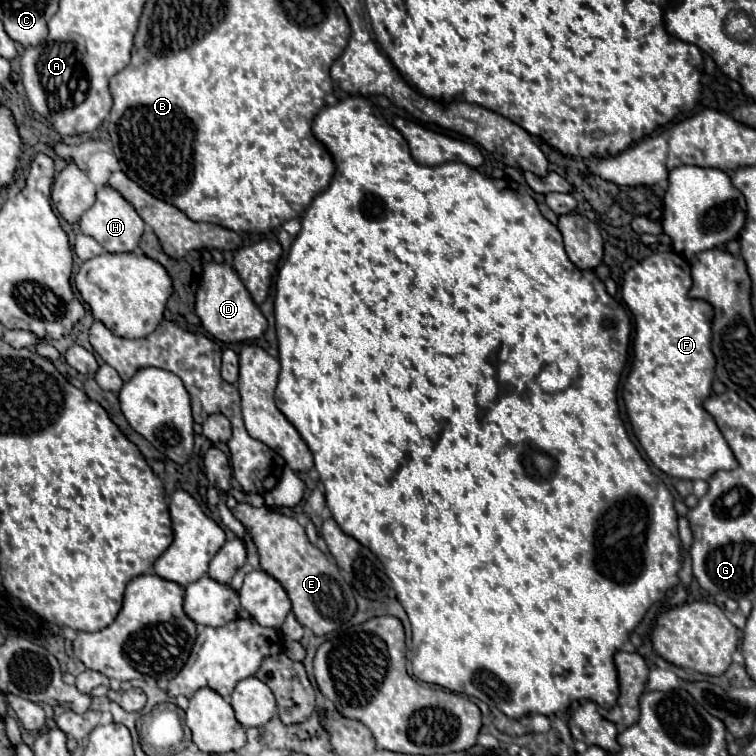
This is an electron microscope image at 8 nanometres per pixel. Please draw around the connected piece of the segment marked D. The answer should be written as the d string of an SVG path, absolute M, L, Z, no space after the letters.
M207 263L203 269L203 281L195 297L195 311L201 319L203 329L223 343L241 343L241 341L255 341L267 329L267 319L261 315L259 307L249 297L247 289L243 287L237 273L221 263Z

